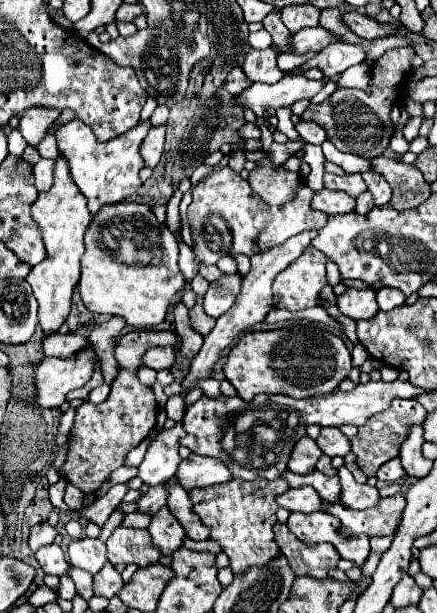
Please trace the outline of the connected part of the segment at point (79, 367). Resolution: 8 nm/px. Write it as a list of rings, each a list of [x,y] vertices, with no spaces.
[[[93,348],[81,350],[77,358],[43,358],[33,374],[35,402],[41,408],[59,408],[71,390],[91,380],[95,364],[97,354]]]

